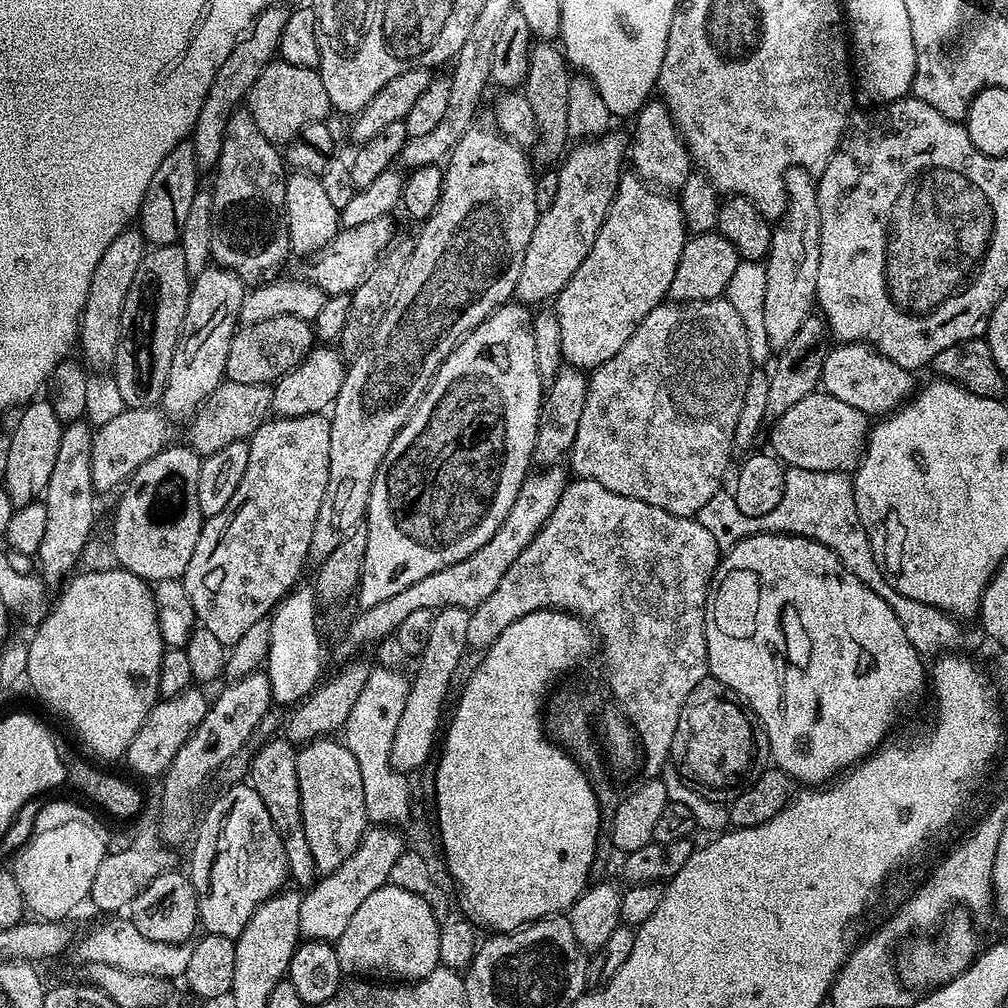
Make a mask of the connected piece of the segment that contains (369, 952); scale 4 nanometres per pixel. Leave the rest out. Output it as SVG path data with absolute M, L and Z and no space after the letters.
M384 885L372 892L352 915L349 925L335 941L341 973L356 978L379 978L415 982L440 966L440 924L427 897Z

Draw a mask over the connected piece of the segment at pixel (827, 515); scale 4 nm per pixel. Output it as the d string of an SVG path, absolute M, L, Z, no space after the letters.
M788 468L784 473L782 502L778 502L778 506L774 506L774 510L770 510L770 514L761 516L742 514L738 510L735 495L731 491L721 490L714 494L714 498L710 498L710 502L706 502L706 506L702 506L702 510L696 512L694 519L702 526L706 526L706 530L710 530L710 535L721 550L733 548L739 540L744 540L747 536L757 536L759 532L787 532L790 536L805 536L814 542L822 542L822 546L826 546L830 550L834 550L834 554L838 554L838 558L847 566L850 574L854 574L854 578L858 578L863 584L870 586L870 590L874 590L874 594L878 594L878 598L882 598L886 602L886 606L890 606L890 610L894 610L894 618L898 618L898 622L902 622L902 631L906 634L906 638L910 638L910 646L914 646L914 650L920 653L921 657L936 658L941 654L956 654L963 649L960 647L964 644L964 630L955 617L949 616L941 608L935 608L926 602L906 598L906 594L899 592L878 566L878 562L874 558L874 550L870 546L870 538L862 526L862 518L858 514L858 506L854 502L852 476L848 472Z

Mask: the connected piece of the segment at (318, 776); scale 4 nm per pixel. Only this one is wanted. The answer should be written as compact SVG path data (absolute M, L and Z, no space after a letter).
M336 738L311 740L303 745L296 754L298 770L298 790L302 802L302 826L306 826L306 842L310 842L310 854L314 854L314 866L317 873L327 874L338 870L342 862L356 850L370 828L366 814L366 797L362 795L362 774L358 770L358 761L350 754L343 742Z

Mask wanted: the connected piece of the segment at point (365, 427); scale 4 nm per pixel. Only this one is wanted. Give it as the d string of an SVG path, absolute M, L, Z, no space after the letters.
M473 126L466 130L461 140L457 142L456 148L447 157L446 167L444 168L444 189L440 195L438 206L433 210L432 215L423 221L421 228L424 229L421 230L416 244L414 240L411 245L408 261L404 267L402 278L398 282L398 290L394 294L392 305L388 307L388 313L382 318L382 322L376 327L376 331L372 333L368 343L359 352L355 353L353 360L356 361L353 364L351 361L347 365L342 390L338 390L338 398L330 409L332 422L330 426L330 478L326 482L326 494L322 494L322 506L318 506L318 518L314 522L314 534L310 538L308 554L313 561L324 560L326 554L331 554L344 541L346 534L350 534L350 530L361 527L365 523L368 515L370 490L374 486L378 466L382 462L382 458L386 458L386 450L390 450L390 442L394 442L398 430L402 430L402 426L406 426L410 414L414 414L418 402L424 397L428 387L432 385L432 379L438 374L442 362L446 362L446 358L461 344L466 338L466 334L473 332L479 324L486 322L486 318L490 318L490 314L494 314L515 297L518 274L522 274L522 261L526 258L526 246L530 246L530 237L534 235L534 226L538 222L542 211L538 202L534 202L536 176L534 171L532 172L531 166L528 165L527 154L529 156L529 153L515 140L509 139L495 127L479 128L479 126Z

